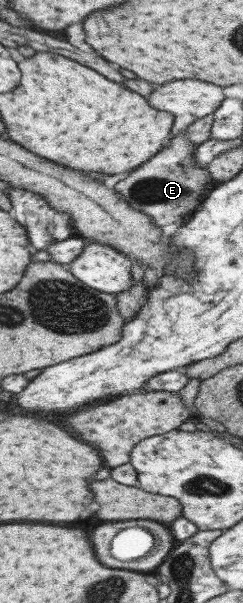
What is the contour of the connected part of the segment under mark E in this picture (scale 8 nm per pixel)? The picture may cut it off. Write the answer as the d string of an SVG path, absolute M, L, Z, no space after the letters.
M185 131L178 132L149 162L135 168L129 176L118 181L114 189L131 208L149 214L157 227L178 223L203 201L205 186L212 179L206 167L198 167L194 163L192 154L195 148L196 144L186 137Z

